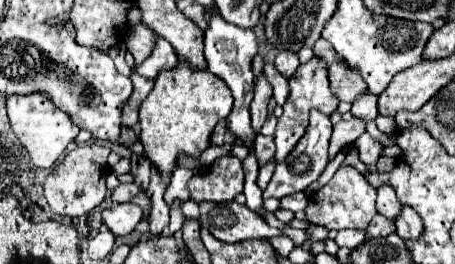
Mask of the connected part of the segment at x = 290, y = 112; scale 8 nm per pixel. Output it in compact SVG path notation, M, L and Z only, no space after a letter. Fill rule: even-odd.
M312 56L306 64L300 64L298 70L294 72L294 76L290 78L290 96L284 102L284 114L278 118L278 126L274 132L274 142L276 142L276 160L284 160L290 150L298 144L298 140L304 136L306 128L308 128L308 112L310 108L318 108L324 114L332 114L338 106L338 98L334 98L332 90L330 90L330 80L326 74L326 64L322 62L322 58Z

